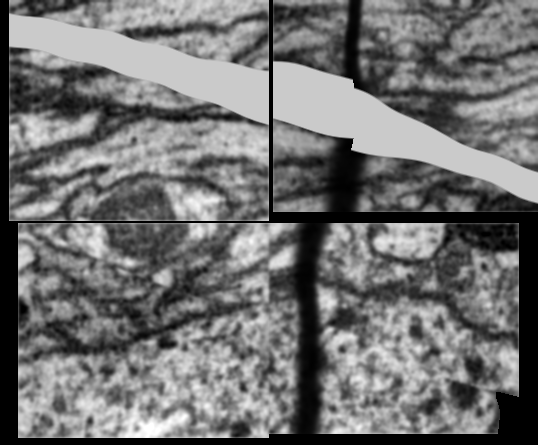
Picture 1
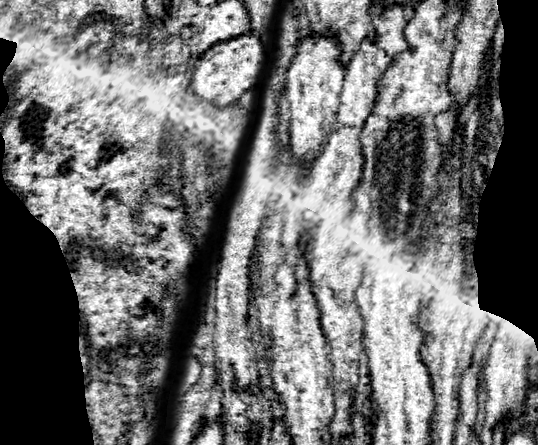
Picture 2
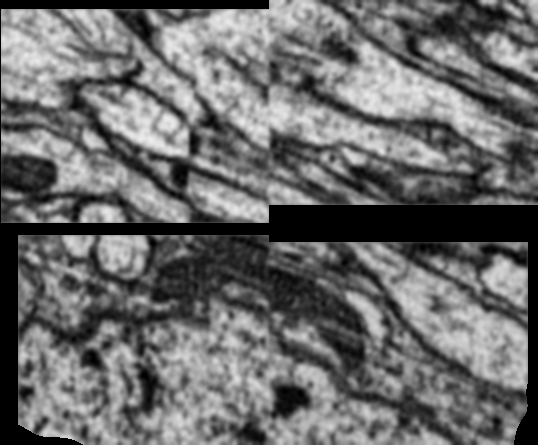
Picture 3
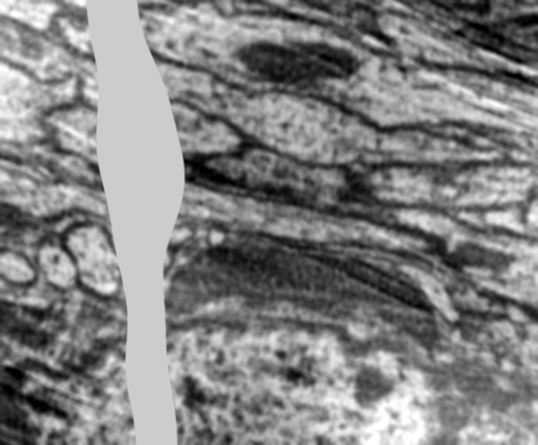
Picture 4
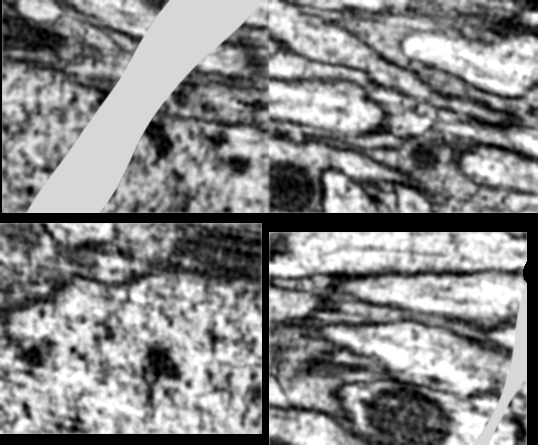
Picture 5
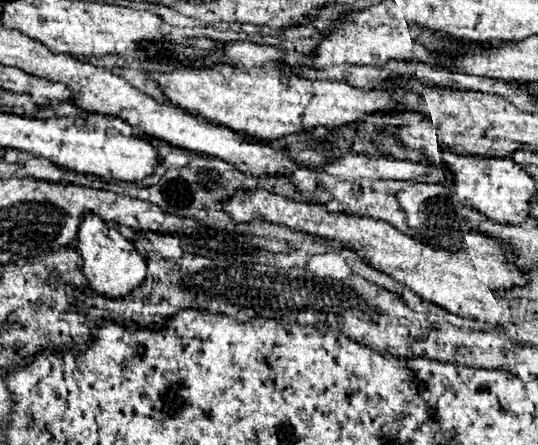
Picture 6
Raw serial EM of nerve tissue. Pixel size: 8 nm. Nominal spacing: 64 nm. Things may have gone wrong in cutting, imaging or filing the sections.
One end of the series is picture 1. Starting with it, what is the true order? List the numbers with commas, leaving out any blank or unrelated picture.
1, 5, 6, 3, 4, 2

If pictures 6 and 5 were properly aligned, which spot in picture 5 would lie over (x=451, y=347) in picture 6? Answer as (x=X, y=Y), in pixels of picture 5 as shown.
(x=198, y=108)

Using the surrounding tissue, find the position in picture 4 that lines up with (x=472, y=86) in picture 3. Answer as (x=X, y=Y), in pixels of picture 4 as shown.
(x=459, y=70)

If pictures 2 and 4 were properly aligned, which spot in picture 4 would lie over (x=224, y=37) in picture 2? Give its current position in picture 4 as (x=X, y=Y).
(x=71, y=267)

